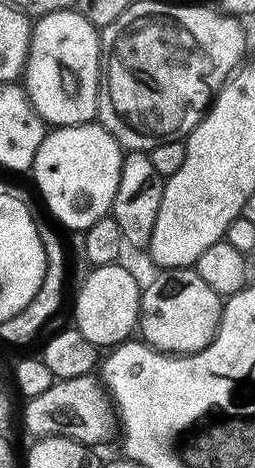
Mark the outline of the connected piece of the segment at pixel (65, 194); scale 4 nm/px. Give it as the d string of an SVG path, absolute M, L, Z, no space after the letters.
M87 123L51 128L40 143L40 151L36 151L32 170L38 193L50 208L49 216L59 226L67 225L70 231L84 231L96 219L107 216L114 208L123 156L122 146L103 125Z

